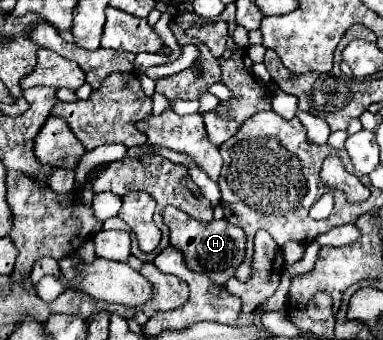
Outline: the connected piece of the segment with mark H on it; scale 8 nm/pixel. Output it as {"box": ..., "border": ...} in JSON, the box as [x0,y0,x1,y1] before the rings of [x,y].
{"box":[163,207,245,285],"border":[[[167,207],[163,211],[163,219],[171,231],[171,247],[183,253],[185,265],[191,271],[207,275],[217,285],[225,285],[233,277],[235,269],[241,265],[245,257],[245,233],[239,227],[229,225],[225,219],[201,223],[175,207]]]}

